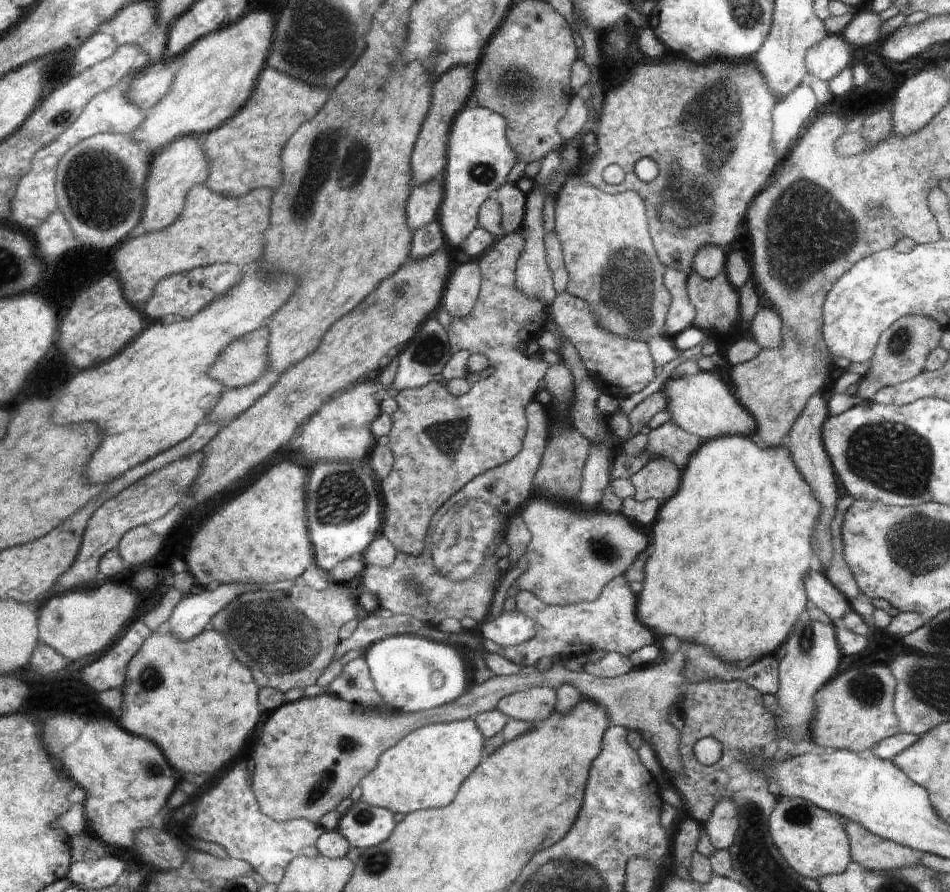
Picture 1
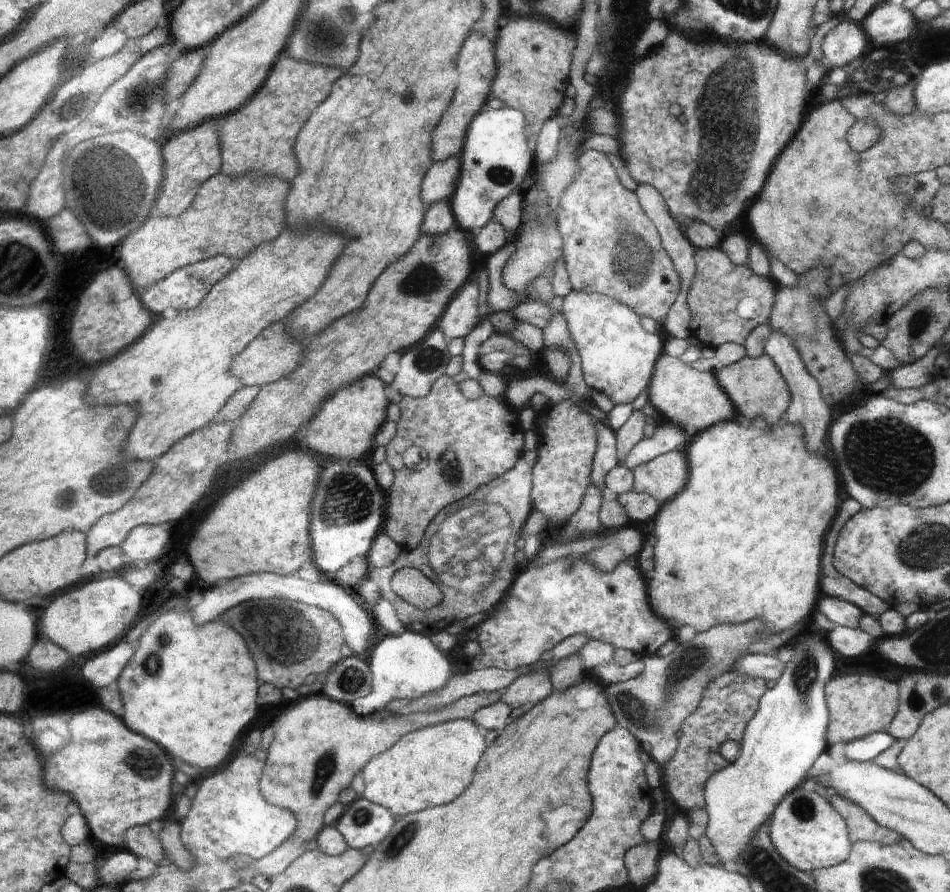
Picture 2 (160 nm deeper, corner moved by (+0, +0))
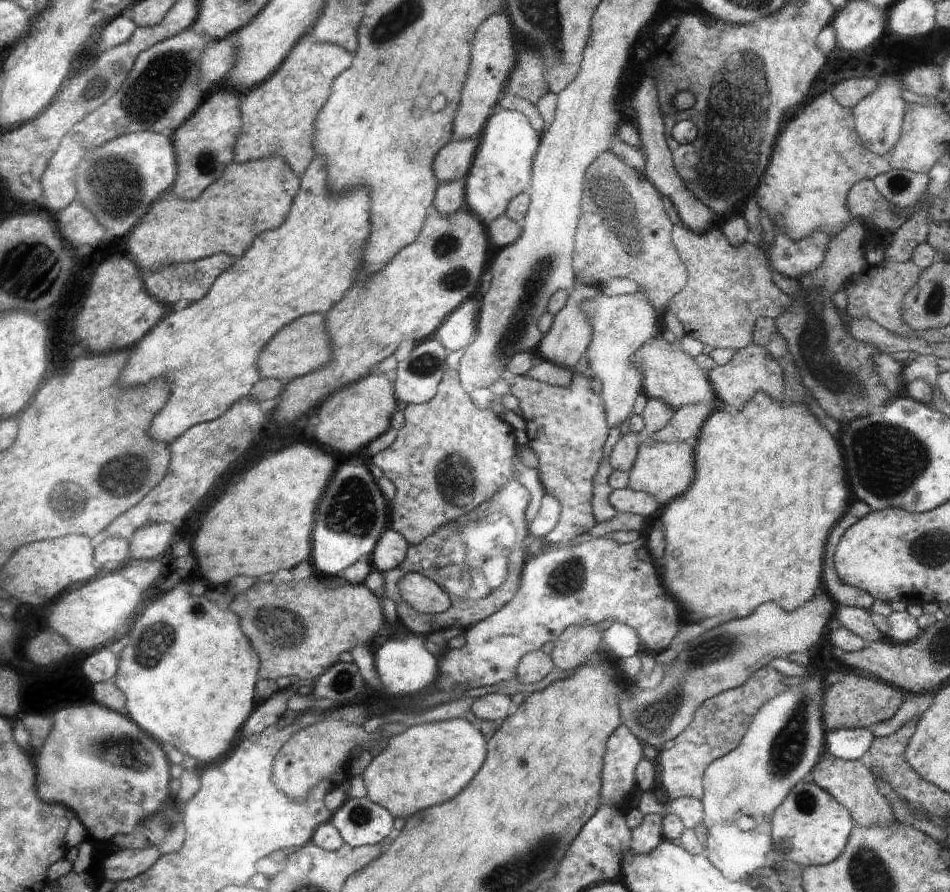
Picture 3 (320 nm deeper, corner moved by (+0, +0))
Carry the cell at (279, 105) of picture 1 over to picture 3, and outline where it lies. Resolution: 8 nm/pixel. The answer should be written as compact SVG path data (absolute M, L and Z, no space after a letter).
M304 38L304 42L292 50L292 58L288 58L288 62L284 62L284 66L280 66L280 70L276 70L276 74L264 82L264 86L242 94L240 114L244 114L244 130L236 141L236 163L278 154L292 170L296 170L296 174L306 172L317 154L312 148L314 120L330 96L334 78L352 64L354 54L336 44L308 42Z

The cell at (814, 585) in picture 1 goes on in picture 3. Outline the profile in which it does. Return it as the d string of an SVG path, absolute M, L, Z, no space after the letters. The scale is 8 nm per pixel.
M838 605L834 610L832 618L836 618L842 624L842 627L847 628L850 632L854 632L854 634L858 634L864 640L879 641L882 639L882 636L874 628L870 616L871 612L868 614L866 610L860 607Z

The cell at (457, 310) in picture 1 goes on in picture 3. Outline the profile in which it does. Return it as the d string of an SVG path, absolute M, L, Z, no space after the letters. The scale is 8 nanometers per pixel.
M468 300L464 302L464 306L460 306L460 310L456 310L456 314L452 314L452 318L448 318L448 322L444 322L444 326L440 326L438 338L448 353L465 349L473 341L476 336L474 320L478 318L478 308L480 304L476 300Z

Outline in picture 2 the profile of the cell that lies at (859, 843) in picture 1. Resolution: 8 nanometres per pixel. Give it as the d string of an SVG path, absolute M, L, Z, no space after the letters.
M833 791L829 795L830 802L847 821L847 829L850 831L851 842L876 841L884 844L895 844L902 841L903 835L891 828L886 828L875 822L859 804L840 796Z

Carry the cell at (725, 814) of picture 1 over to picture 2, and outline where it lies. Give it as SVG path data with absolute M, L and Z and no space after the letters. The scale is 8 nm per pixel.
M806 638L806 640L794 640L789 645L794 648L794 654L790 661L785 663L783 673L770 685L767 692L763 694L762 700L759 701L758 712L751 718L751 722L746 728L746 733L741 743L741 753L727 768L720 769L716 772L705 786L705 798L706 806L704 810L707 812L707 827L705 828L706 836L712 842L715 851L717 852L719 862L721 866L725 862L736 862L739 856L751 845L751 842L755 840L755 834L759 833L763 826L768 824L769 818L775 811L775 808L782 802L782 799L794 790L799 788L798 784L804 780L806 772L810 772L810 766L814 765L819 756L826 751L826 726L830 726L830 708L826 708L826 682L832 678L832 672L834 672L834 660L832 660L832 654L828 650L826 644L822 644L820 640L812 640L812 638Z

